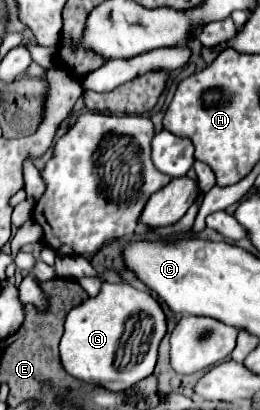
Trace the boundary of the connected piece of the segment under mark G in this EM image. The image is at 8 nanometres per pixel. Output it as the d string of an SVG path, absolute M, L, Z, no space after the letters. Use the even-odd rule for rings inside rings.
M104 283L102 291L96 297L86 299L84 303L76 305L66 317L66 331L60 341L60 357L64 369L86 383L106 387L110 391L124 391L138 383L140 379L152 375L156 361L158 361L158 345L166 335L166 315L160 303L148 295L146 291L138 291L130 285L112 285ZM134 313L146 313L154 319L154 333L152 333L152 357L144 357L132 371L116 367L116 351L120 345L120 337L124 333L124 323Z

